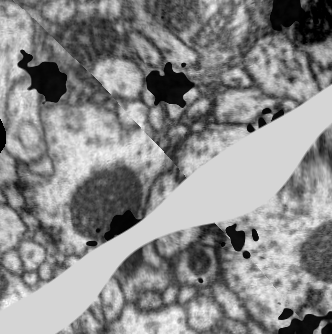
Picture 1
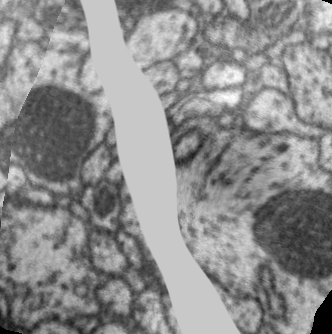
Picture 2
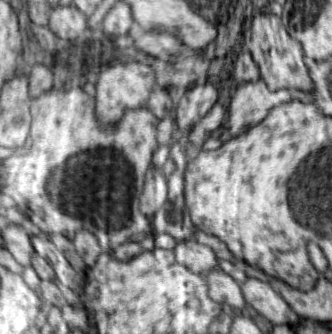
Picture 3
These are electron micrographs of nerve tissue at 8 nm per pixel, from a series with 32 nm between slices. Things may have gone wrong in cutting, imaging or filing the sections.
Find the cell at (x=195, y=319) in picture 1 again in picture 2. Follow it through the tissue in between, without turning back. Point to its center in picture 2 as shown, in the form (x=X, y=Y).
(x=109, y=259)

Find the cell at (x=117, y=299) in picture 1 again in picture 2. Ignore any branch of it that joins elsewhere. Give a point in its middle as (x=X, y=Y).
(x=14, y=178)

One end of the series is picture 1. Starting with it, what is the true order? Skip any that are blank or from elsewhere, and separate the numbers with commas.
1, 3, 2

